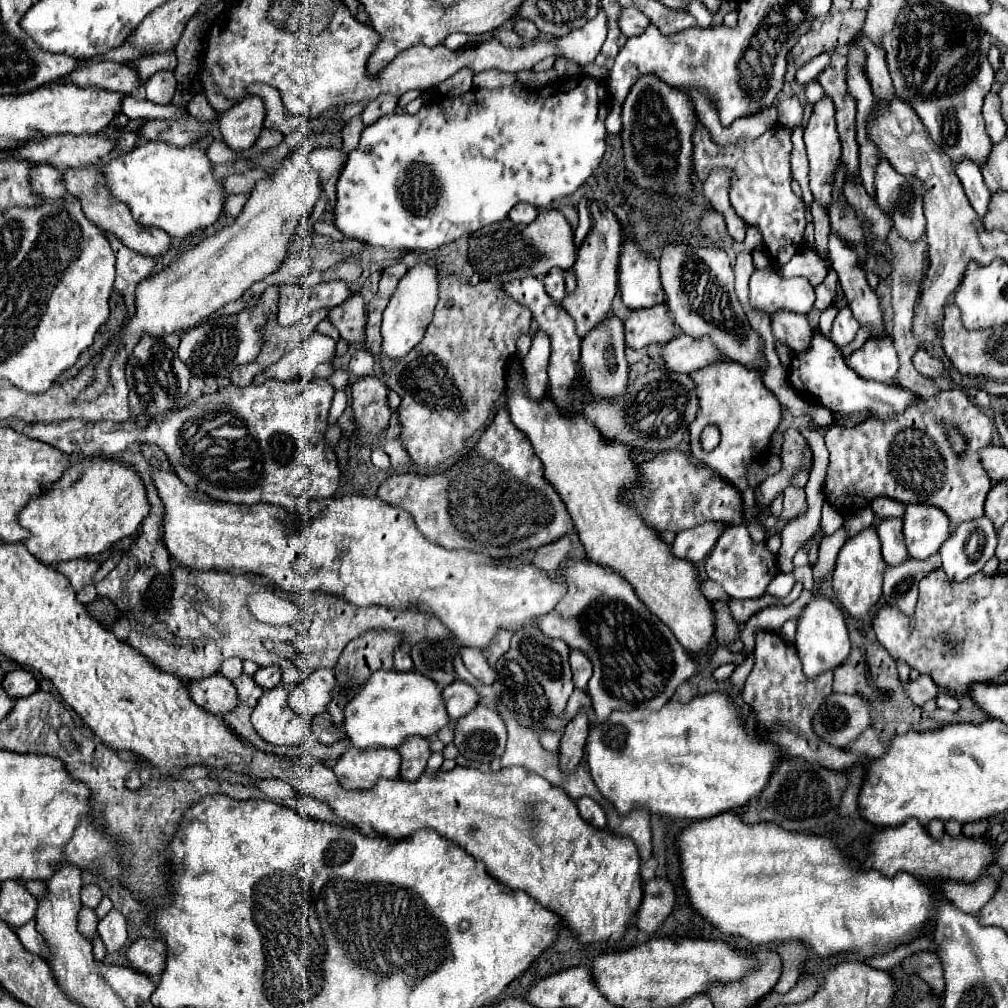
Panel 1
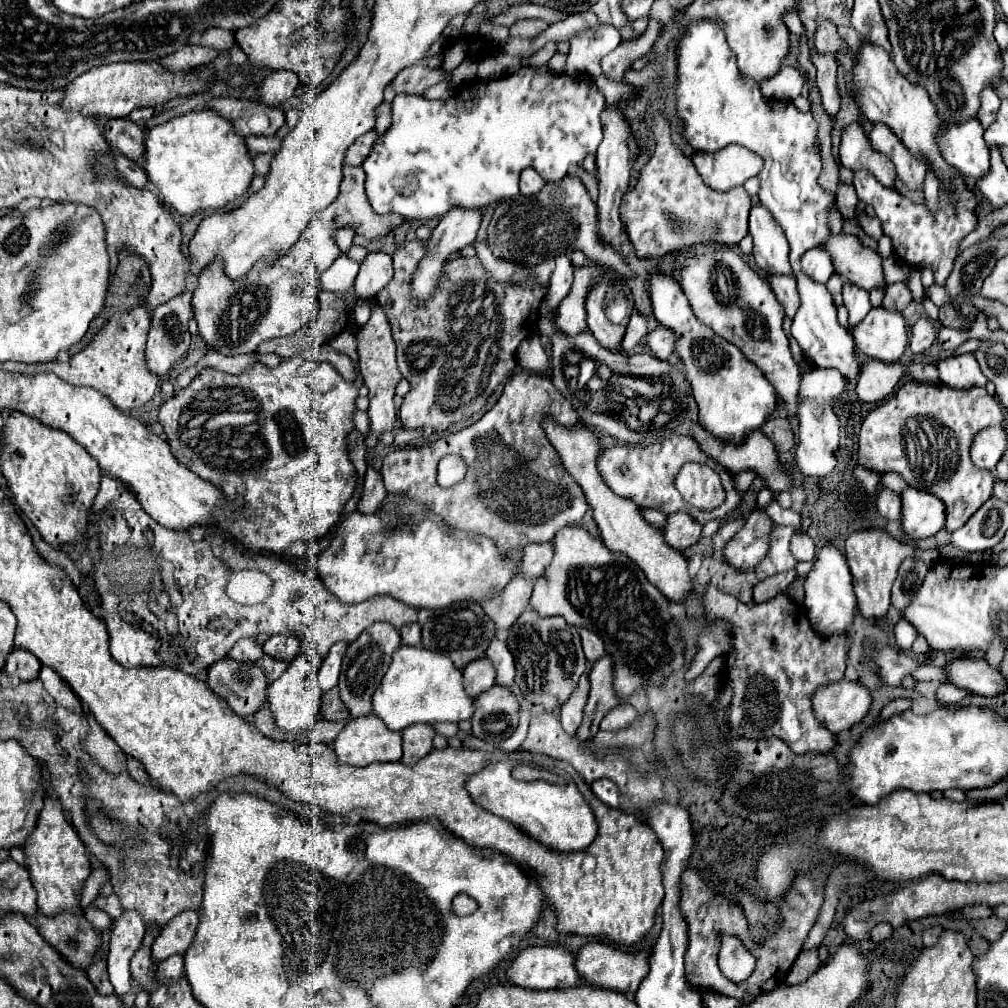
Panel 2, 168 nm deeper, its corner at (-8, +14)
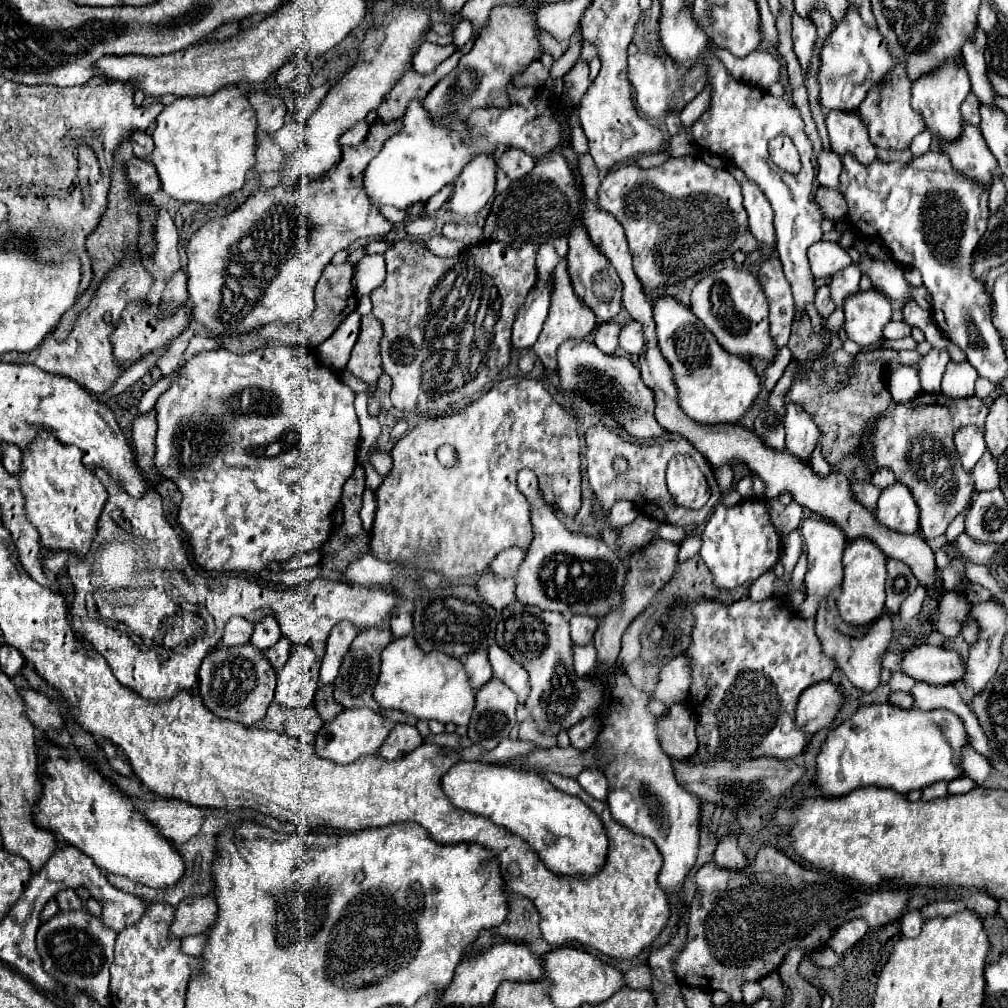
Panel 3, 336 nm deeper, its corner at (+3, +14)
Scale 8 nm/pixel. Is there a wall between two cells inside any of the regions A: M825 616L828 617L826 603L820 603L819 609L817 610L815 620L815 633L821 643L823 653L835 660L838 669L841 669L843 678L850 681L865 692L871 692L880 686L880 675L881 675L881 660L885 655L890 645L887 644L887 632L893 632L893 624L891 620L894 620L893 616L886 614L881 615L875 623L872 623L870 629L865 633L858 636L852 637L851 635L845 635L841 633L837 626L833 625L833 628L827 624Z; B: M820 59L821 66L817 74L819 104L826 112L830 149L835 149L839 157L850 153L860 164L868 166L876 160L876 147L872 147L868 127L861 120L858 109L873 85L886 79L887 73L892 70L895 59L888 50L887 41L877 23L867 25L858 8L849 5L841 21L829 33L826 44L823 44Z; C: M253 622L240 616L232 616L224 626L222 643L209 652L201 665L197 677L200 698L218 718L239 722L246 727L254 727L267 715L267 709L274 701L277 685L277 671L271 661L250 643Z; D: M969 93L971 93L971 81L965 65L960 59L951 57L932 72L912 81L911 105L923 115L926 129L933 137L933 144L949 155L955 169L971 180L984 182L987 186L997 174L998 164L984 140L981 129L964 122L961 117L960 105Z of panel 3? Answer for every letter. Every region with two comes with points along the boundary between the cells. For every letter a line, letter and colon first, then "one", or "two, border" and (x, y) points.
A: one
B: two, border (857, 111), (830, 109), (826, 112)
C: two, border (249, 643), (229, 646), (220, 644)
D: two, border (963, 121), (959, 135), (955, 139), (947, 140), (939, 136), (933, 138)

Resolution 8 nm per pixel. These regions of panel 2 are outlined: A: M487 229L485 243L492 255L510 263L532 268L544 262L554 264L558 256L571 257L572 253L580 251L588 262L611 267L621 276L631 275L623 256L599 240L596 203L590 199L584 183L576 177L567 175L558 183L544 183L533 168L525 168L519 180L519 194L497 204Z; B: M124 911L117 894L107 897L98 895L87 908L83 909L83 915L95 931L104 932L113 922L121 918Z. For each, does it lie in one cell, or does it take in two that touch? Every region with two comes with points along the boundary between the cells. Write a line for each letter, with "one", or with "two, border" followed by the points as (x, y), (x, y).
A: two, border (545, 183), (534, 195), (519, 194)
B: two, border (91, 904), (103, 909), (114, 921)

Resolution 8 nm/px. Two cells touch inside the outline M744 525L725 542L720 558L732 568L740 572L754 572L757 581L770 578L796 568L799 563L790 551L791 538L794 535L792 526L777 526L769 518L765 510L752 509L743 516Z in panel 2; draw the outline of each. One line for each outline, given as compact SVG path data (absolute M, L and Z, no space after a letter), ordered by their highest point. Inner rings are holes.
M752 509L743 516L744 525L725 542L720 558L740 572L754 572L770 551L774 522L765 510Z
M777 526L771 531L770 551L766 559L755 568L754 578L757 581L770 578L796 568L799 563L790 551L791 538L794 535L792 526Z

